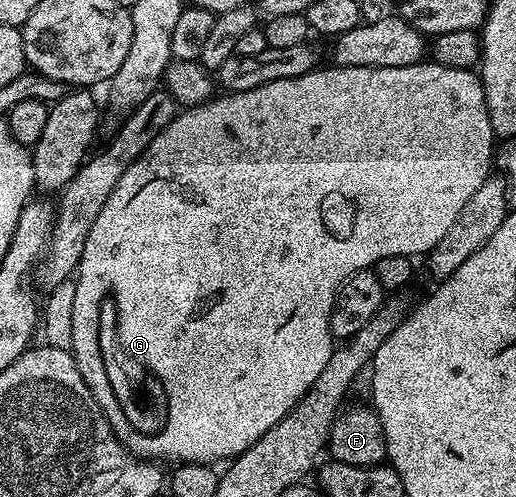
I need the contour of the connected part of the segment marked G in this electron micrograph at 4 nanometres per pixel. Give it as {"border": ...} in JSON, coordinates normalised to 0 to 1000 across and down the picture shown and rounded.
{"border":[[[822,121],[822,123],[818,123],[818,125],[810,125],[810,127],[808,127],[808,129],[806,129],[806,133],[779,133],[779,135],[777,135],[777,137],[676,137],[676,135],[674,135],[674,133],[651,133],[651,131],[647,131],[647,129],[641,129],[641,131],[636,131],[636,135],[638,135],[638,137],[636,137],[636,141],[626,141],[626,139],[628,139],[628,137],[612,137],[612,139],[607,139],[607,141],[601,141],[601,143],[599,143],[599,147],[597,147],[597,149],[585,149],[585,151],[583,151],[583,153],[576,153],[576,155],[574,155],[574,157],[554,157],[554,159],[552,159],[552,161],[529,161],[529,163],[527,163],[527,165],[523,165],[523,167],[521,167],[521,169],[506,169],[506,177],[483,177],[483,179],[481,179],[481,181],[477,181],[477,183],[475,183],[475,185],[440,185],[440,187],[434,187],[434,189],[432,189],[432,191],[430,191],[430,193],[432,193],[432,195],[434,195],[434,197],[424,197],[424,195],[426,195],[426,193],[421,193],[421,195],[415,195],[415,197],[413,197],[413,199],[411,199],[411,201],[409,201],[409,203],[407,203],[407,205],[393,205],[393,207],[390,207],[390,209],[388,209],[388,211],[386,211],[386,213],[366,213],[366,215],[360,215],[360,217],[355,217],[355,219],[349,219],[349,221],[347,221],[347,223],[345,223],[345,227],[341,227],[341,233],[339,233],[339,239],[337,239],[337,241],[335,241],[335,243],[333,243],[333,245],[331,245],[331,247],[328,247],[328,252],[324,252],[324,256],[322,256],[322,258],[318,258],[318,260],[316,260],[316,264],[312,264],[312,268],[308,268],[308,272],[306,272],[306,274],[304,274],[304,282],[297,282],[297,290],[289,290],[289,298],[281,298],[281,306],[279,306],[279,308],[277,308],[277,310],[275,310],[275,312],[273,312],[273,316],[271,316],[271,318],[267,318],[267,320],[266,320],[266,324],[262,324],[262,328],[258,328],[258,330],[256,330],[256,332],[254,332],[254,336],[252,336],[252,338],[250,338],[250,346],[242,346],[242,354],[234,354],[234,362],[233,362],[233,364],[231,364],[231,368],[229,368],[229,370],[227,370],[227,378],[219,378],[219,386],[217,386],[217,388],[215,388],[215,392],[211,392],[211,394],[209,394],[209,398],[207,398],[207,400],[205,400],[205,402],[203,402],[203,419],[196,419],[196,427],[194,427],[194,431],[190,431],[190,433],[188,433],[188,443],[180,443],[180,459],[172,459],[172,475],[171,475],[171,477],[169,477],[169,481],[167,481],[167,483],[165,483],[165,507],[157,507],[157,523],[155,523],[155,525],[153,525],[153,541],[151,541],[151,545],[149,545],[149,557],[147,557],[147,559],[145,559],[145,561],[143,561],[143,565],[145,565],[145,571],[147,571],[147,596],[145,596],[145,598],[143,598],[143,602],[141,602],[141,684],[140,684],[140,696],[138,696],[138,700],[136,700],[136,706],[138,706],[138,710],[140,710],[140,712],[143,712],[143,716],[145,716],[145,730],[147,730],[147,732],[149,732],[149,740],[151,740],[151,742],[153,742],[153,746],[155,746],[155,748],[157,748],[157,757],[159,757],[159,759],[161,759],[161,763],[163,763],[163,765],[165,765],[165,773],[167,773],[167,775],[169,775],[169,779],[171,779],[171,781],[172,781],[172,783],[174,783],[174,785],[176,785],[176,787],[178,787],[178,789],[180,789],[180,797],[182,797],[182,799],[184,799],[184,803],[186,803],[186,805],[188,805],[188,813],[190,813],[190,815],[192,815],[192,817],[194,817],[194,819],[196,819],[196,823],[200,823],[200,827],[202,827],[202,829],[203,829],[203,837],[205,837],[205,839],[207,839],[207,843],[209,843],[209,845],[211,845],[211,853],[213,853],[213,855],[215,855],[215,859],[217,859],[217,861],[219,861],[219,869],[221,869],[221,871],[223,871],[223,873],[225,873],[225,875],[227,875],[227,879],[231,879],[231,887],[233,887],[233,889],[236,889],[236,891],[238,891],[238,895],[240,895],[240,897],[244,897],[244,899],[246,899],[246,903],[248,903],[248,905],[252,905],[252,907],[254,907],[254,911],[258,911],[258,913],[267,913],[267,915],[269,915],[269,920],[273,920],[273,922],[283,922],[283,924],[287,924],[287,926],[318,926],[318,924],[316,924],[316,922],[326,922],[326,926],[328,926],[328,928],[331,928],[331,934],[353,934],[353,932],[359,932],[359,930],[399,930],[399,932],[403,932],[403,934],[426,934],[426,932],[424,932],[424,930],[432,930],[432,928],[434,928],[434,930],[432,930],[432,932],[438,932],[438,930],[440,930],[440,928],[442,928],[442,926],[450,926],[450,924],[453,924],[453,922],[457,922],[457,920],[461,920],[461,915],[463,915],[463,913],[467,913],[467,911],[471,911],[471,909],[475,909],[475,907],[477,907],[477,905],[479,905],[479,903],[481,903],[481,901],[483,901],[483,899],[484,899],[484,897],[486,897],[486,895],[490,895],[490,893],[494,893],[494,891],[498,891],[498,885],[502,885],[502,883],[506,883],[506,881],[508,881],[508,879],[510,879],[510,877],[514,877],[514,873],[516,873],[516,871],[517,871],[517,869],[521,869],[521,865],[523,865],[523,863],[525,863],[525,861],[529,861],[529,857],[531,857],[531,855],[533,855],[533,853],[537,853],[537,851],[539,851],[539,849],[541,849],[541,847],[545,847],[545,845],[547,845],[547,843],[548,843],[548,841],[550,841],[550,839],[552,839],[552,837],[554,837],[554,835],[556,835],[556,831],[558,831],[558,829],[560,829],[560,827],[564,827],[564,825],[566,825],[566,823],[570,823],[570,819],[572,819],[572,815],[576,815],[576,811],[578,811],[578,809],[579,809],[579,807],[581,807],[581,805],[585,805],[585,801],[587,801],[587,799],[589,799],[589,797],[591,797],[591,793],[593,793],[593,791],[595,791],[595,789],[599,789],[599,785],[601,785],[601,783],[603,783],[603,781],[605,781],[605,777],[607,777],[607,769],[609,769],[609,767],[610,767],[610,765],[614,765],[614,757],[618,757],[618,755],[620,755],[620,751],[622,751],[622,748],[624,748],[624,746],[628,746],[628,738],[630,738],[630,732],[636,732],[636,730],[638,730],[638,720],[640,720],[640,716],[641,716],[641,710],[643,710],[643,706],[645,706],[645,682],[643,682],[643,676],[641,676],[641,622],[643,622],[643,620],[645,620],[645,612],[647,612],[647,610],[649,610],[649,598],[653,598],[653,596],[655,596],[655,594],[657,594],[657,579],[659,579],[659,575],[663,575],[663,573],[665,573],[665,569],[667,569],[667,567],[671,567],[671,565],[672,565],[672,561],[674,561],[674,559],[682,559],[682,557],[684,557],[684,555],[686,555],[686,551],[690,551],[690,549],[692,549],[692,547],[700,547],[700,545],[702,545],[702,543],[717,543],[717,541],[721,541],[721,539],[723,539],[723,537],[727,537],[727,533],[729,533],[729,531],[731,531],[731,523],[738,523],[738,521],[740,521],[740,519],[744,519],[744,517],[746,517],[746,515],[785,515],[785,517],[787,517],[787,519],[797,519],[797,517],[798,517],[798,515],[806,515],[806,513],[804,513],[804,511],[814,511],[814,515],[826,515],[826,513],[829,513],[829,511],[833,511],[833,507],[835,507],[835,503],[837,503],[837,501],[839,501],[839,497],[841,497],[841,495],[845,495],[845,493],[847,493],[847,491],[849,491],[849,489],[851,489],[851,485],[853,485],[853,483],[855,483],[855,475],[862,475],[862,467],[870,467],[870,459],[878,459],[878,451],[880,451],[880,449],[882,449],[882,445],[884,445],[884,443],[886,443],[886,435],[893,435],[893,419],[901,419],[901,410],[903,410],[903,406],[907,406],[907,402],[911,402],[911,400],[913,400],[913,398],[915,398],[915,396],[917,396],[917,386],[924,386],[924,378],[932,378],[932,370],[940,370],[940,362],[942,362],[942,360],[944,360],[944,358],[946,358],[946,354],[948,354],[948,352],[950,352],[950,350],[952,350],[952,348],[953,348],[953,342],[952,342],[952,286],[953,286],[953,288],[957,288],[957,286],[959,286],[959,284],[961,284],[961,274],[959,274],[959,270],[957,270],[957,266],[955,266],[955,264],[953,264],[953,262],[952,262],[952,252],[950,252],[950,249],[948,249],[948,225],[946,225],[946,223],[944,223],[944,211],[942,211],[942,209],[940,209],[940,185],[938,185],[938,183],[936,183],[936,167],[934,167],[934,163],[932,163],[932,159],[930,159],[930,155],[928,155],[928,151],[926,151],[926,147],[922,147],[922,143],[921,143],[921,141],[919,141],[919,139],[911,139],[911,141],[888,141],[888,139],[886,139],[886,137],[874,137],[874,135],[862,135],[862,133],[851,133],[851,131],[849,131],[849,127],[845,127],[845,125],[841,125],[841,123],[837,123],[837,121]]]}

